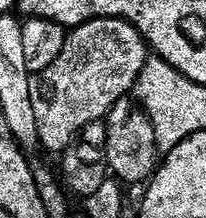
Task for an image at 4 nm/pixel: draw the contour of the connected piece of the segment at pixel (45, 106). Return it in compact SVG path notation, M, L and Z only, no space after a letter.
M96 16L94 20L86 20L83 24L74 25L70 29L67 43L63 45L61 54L55 63L32 75L29 82L29 94L33 102L33 114L37 118L38 143L44 144L56 154L72 147L71 139L86 126L90 120L106 117L116 103L132 87L133 81L143 67L148 55L149 45L139 29L130 20L110 16Z

